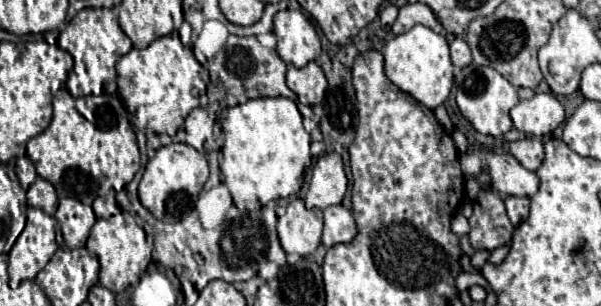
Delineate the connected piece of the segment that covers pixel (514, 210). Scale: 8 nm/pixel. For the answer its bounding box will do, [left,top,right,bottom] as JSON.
[505,197,529,225]

